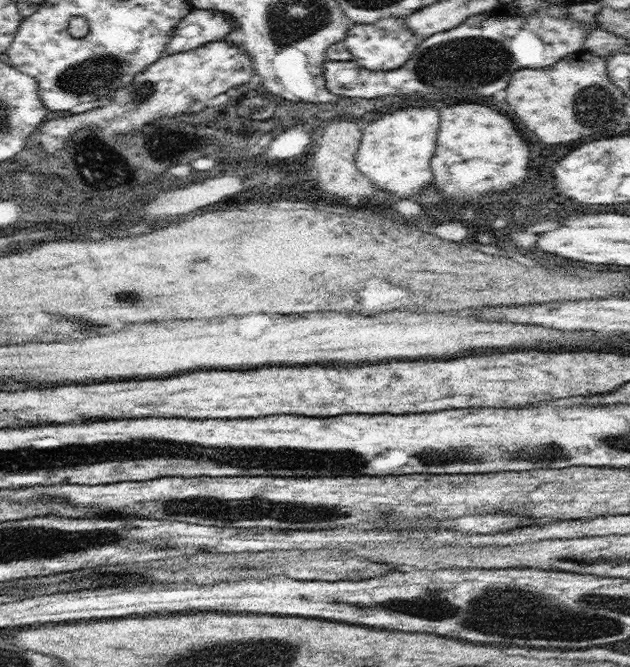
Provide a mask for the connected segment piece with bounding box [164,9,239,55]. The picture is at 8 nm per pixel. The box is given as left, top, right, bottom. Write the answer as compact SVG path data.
M192 9L174 27L164 54L178 54L208 42L223 40L234 27L239 27L238 22L228 13L215 9Z

